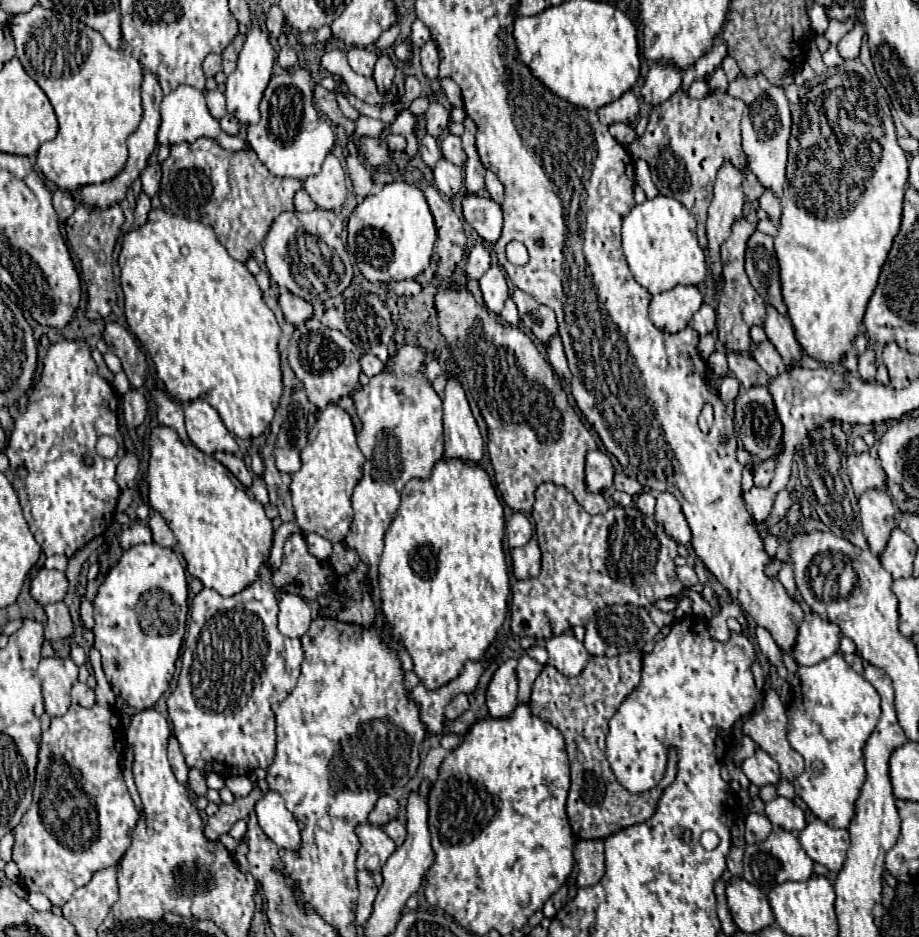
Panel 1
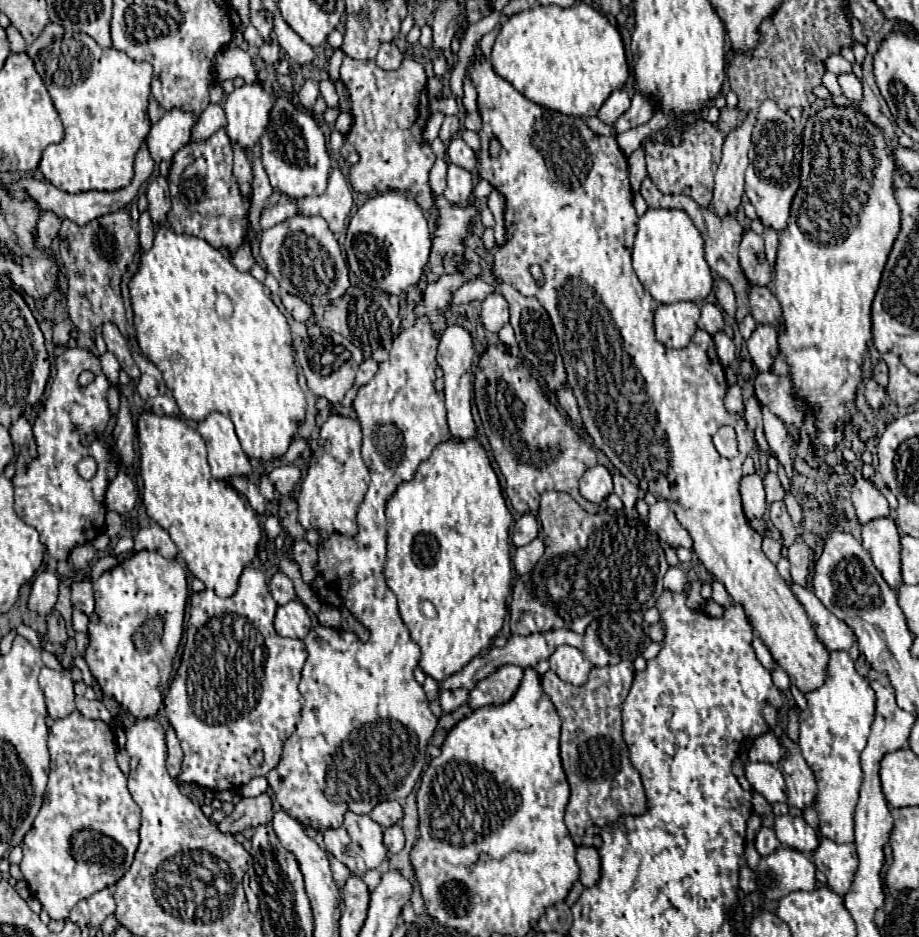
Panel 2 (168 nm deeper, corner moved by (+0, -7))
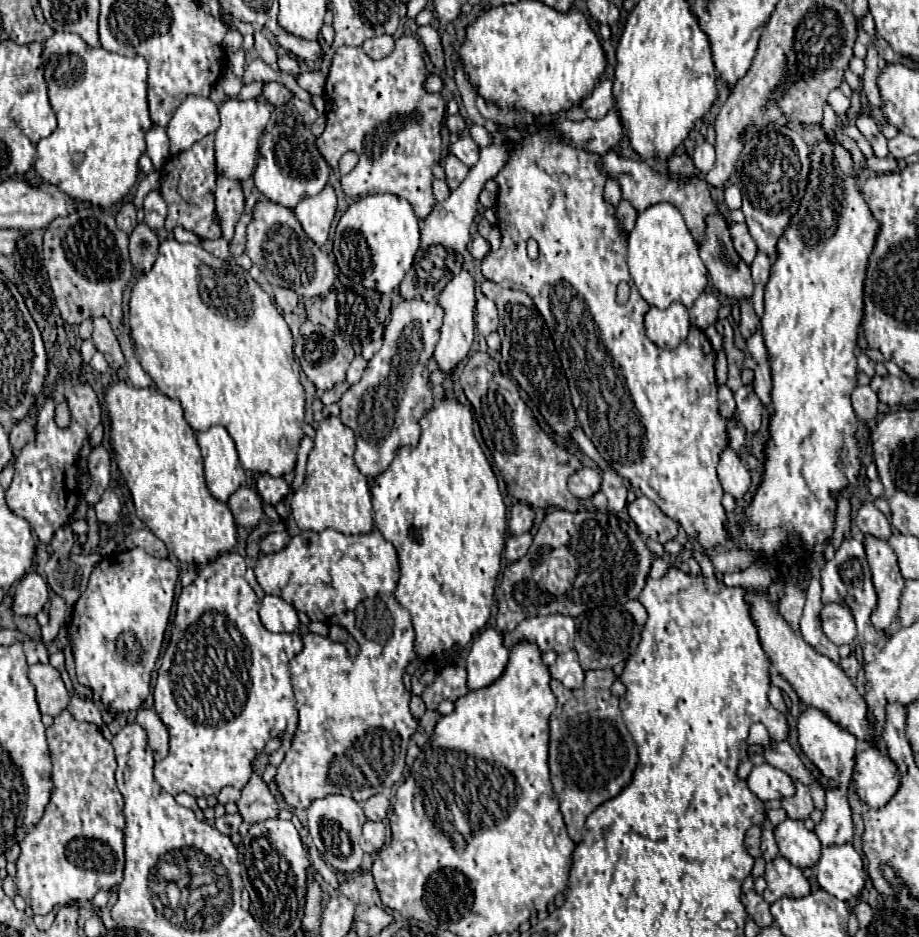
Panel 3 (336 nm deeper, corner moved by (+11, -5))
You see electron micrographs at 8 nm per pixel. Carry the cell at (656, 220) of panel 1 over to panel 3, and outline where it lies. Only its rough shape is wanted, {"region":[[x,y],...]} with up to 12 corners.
{"region":[[649,206],[629,232],[643,300],[691,308],[707,268],[681,212]]}

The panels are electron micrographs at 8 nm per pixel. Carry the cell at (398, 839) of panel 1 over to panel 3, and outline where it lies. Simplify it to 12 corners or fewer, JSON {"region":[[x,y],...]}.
{"region":[[365,822],[361,848],[379,852],[387,840],[383,822]]}

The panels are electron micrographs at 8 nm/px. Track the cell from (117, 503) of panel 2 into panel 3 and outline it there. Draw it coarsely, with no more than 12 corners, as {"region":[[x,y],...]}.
{"region":[[107,488],[95,504],[99,522],[119,520],[121,502]]}

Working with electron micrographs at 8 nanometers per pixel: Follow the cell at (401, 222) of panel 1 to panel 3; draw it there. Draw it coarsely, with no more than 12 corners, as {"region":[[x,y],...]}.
{"region":[[405,198],[353,202],[333,238],[339,270],[381,294],[417,250]]}

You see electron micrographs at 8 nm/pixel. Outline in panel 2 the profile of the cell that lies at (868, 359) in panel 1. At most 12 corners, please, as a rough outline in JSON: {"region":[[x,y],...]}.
{"region":[[866,382],[866,402],[874,412],[882,408],[886,390],[874,382]]}

